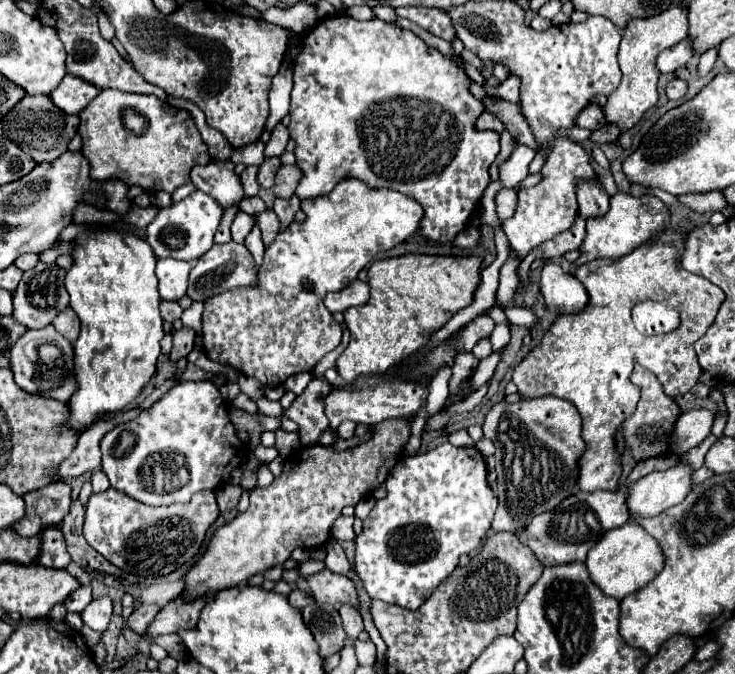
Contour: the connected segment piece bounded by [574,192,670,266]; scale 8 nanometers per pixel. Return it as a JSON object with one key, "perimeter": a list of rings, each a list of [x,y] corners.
{"perimeter":[[[618,192],[610,198],[610,210],[606,216],[596,218],[596,220],[590,218],[586,222],[586,240],[580,246],[582,256],[574,264],[580,266],[580,264],[586,264],[588,260],[596,260],[596,258],[620,258],[624,254],[630,254],[638,246],[658,238],[658,234],[668,224],[670,224],[670,210],[660,198],[656,198],[652,194],[634,198],[632,194]]]}

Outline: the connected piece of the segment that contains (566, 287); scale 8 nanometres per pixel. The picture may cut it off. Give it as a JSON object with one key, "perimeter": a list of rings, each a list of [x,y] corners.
{"perimeter":[[[550,260],[542,268],[540,290],[546,300],[546,306],[556,314],[574,314],[576,310],[582,310],[588,302],[584,286],[570,272],[564,272],[560,264]]]}

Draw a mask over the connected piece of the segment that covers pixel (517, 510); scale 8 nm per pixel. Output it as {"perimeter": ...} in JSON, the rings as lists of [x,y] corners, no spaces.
{"perimeter":[[[540,396],[516,404],[498,402],[484,420],[484,436],[496,444],[498,510],[492,522],[494,532],[514,532],[534,514],[554,510],[562,498],[574,492],[578,480],[578,458],[584,452],[580,438],[578,410],[558,396]]]}

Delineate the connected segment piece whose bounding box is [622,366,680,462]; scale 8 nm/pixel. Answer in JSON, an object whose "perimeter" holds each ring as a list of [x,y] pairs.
{"perimeter":[[[636,366],[632,370],[630,380],[638,386],[642,386],[642,396],[640,402],[636,406],[636,412],[624,422],[622,434],[624,434],[624,446],[626,450],[632,454],[632,458],[636,462],[648,460],[652,456],[662,456],[670,444],[670,436],[674,430],[674,424],[680,416],[680,406],[674,402],[674,398],[666,396],[662,386],[658,384],[658,380],[654,378],[654,374],[650,374],[648,370],[642,370],[640,366]]]}

